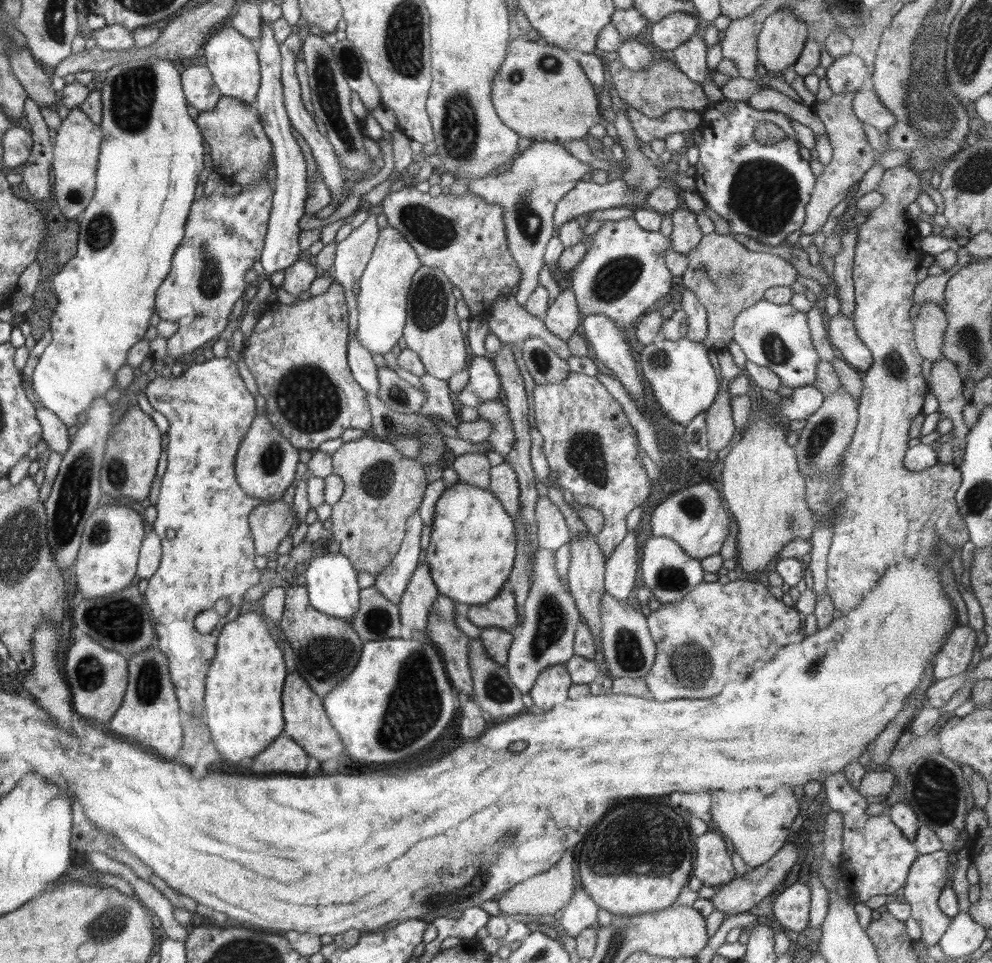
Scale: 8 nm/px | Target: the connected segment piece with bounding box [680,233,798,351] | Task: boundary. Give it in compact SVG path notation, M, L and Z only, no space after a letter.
M711 233L702 236L699 245L687 254L688 266L680 284L688 288L707 312L707 335L703 345L714 351L728 348L733 340L736 315L762 300L768 288L790 287L798 274L784 258L771 253L756 252L734 239L732 234Z

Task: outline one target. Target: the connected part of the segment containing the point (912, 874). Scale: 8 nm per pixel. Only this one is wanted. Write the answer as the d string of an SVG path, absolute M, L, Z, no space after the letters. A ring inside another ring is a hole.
M943 849L930 854L919 854L912 863L907 874L905 885L900 892L900 898L912 907L912 918L921 926L921 940L924 944L934 946L946 932L952 917L939 910L938 899L942 889L948 886L951 879L951 867L948 862L950 852Z

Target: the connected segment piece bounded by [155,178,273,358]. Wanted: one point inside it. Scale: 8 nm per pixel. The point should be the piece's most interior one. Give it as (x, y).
(224, 237)

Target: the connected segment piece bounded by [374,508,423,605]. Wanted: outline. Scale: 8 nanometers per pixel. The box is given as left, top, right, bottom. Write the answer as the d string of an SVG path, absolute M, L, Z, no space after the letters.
M418 511L411 514L406 521L405 537L399 551L388 563L388 566L378 574L374 587L384 595L385 599L399 605L407 584L412 578L419 561L423 558L420 547L423 522Z

